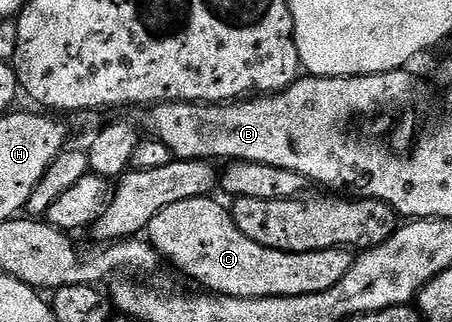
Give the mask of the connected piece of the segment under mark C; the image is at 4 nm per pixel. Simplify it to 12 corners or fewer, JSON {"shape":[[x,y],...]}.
{"shape":[[209,196],[150,220],[161,259],[225,298],[326,292],[344,248],[291,254]]}

